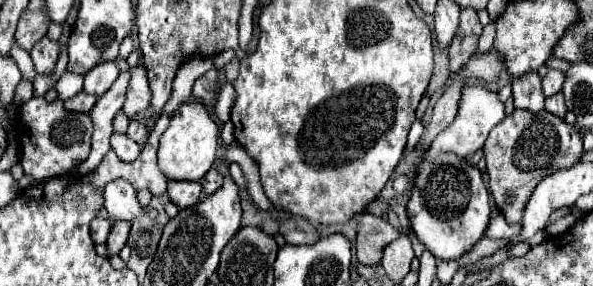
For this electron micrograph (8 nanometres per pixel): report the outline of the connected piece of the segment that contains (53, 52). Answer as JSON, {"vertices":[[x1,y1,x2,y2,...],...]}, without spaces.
{"vertices":[[45,36,43,40,39,40,39,42,33,46,31,58,33,58,35,70,37,70,39,74,51,76,53,70,55,70,57,58,59,58,59,44,53,42,53,40,49,40,49,36]]}

